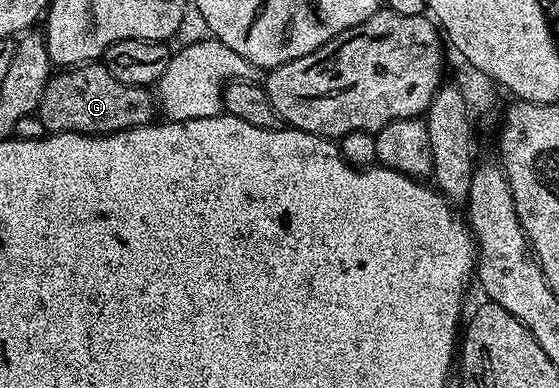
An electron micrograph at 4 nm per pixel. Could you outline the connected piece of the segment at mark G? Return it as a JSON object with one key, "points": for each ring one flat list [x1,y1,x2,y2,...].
{"points":[[92,62,68,67,52,75,39,103,39,121,52,132,86,132,106,134,124,132,152,123,157,104,146,87,117,82,102,63]]}

